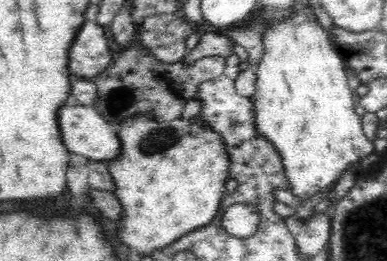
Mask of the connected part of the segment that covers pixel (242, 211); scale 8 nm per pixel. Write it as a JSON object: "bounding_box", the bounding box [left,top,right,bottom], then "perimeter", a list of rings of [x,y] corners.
{"bounding_box":[223,203,259,238],"perimeter":[[[246,203],[233,204],[223,214],[224,230],[238,238],[248,238],[255,234],[259,220],[258,209]]]}

